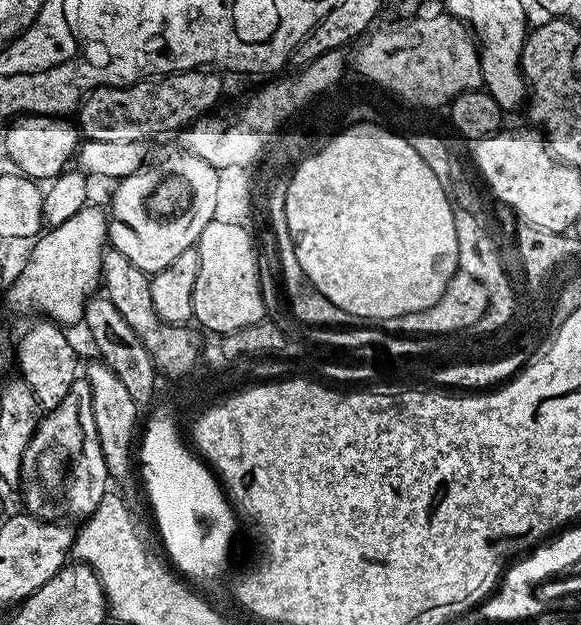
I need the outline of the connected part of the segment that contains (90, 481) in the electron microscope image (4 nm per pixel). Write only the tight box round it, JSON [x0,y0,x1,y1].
[21,379,109,523]

